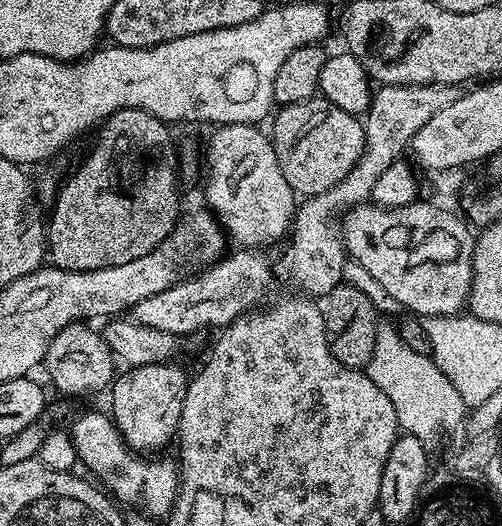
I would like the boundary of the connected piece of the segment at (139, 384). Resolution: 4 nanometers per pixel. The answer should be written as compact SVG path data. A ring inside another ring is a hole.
M177 361L156 363L155 365L143 365L131 367L121 372L114 378L111 384L113 391L113 411L111 418L113 424L119 429L119 433L125 439L125 443L138 453L157 453L160 447L165 447L169 442L177 439L177 426L183 413L183 397L187 397L190 376L185 375L183 368Z

